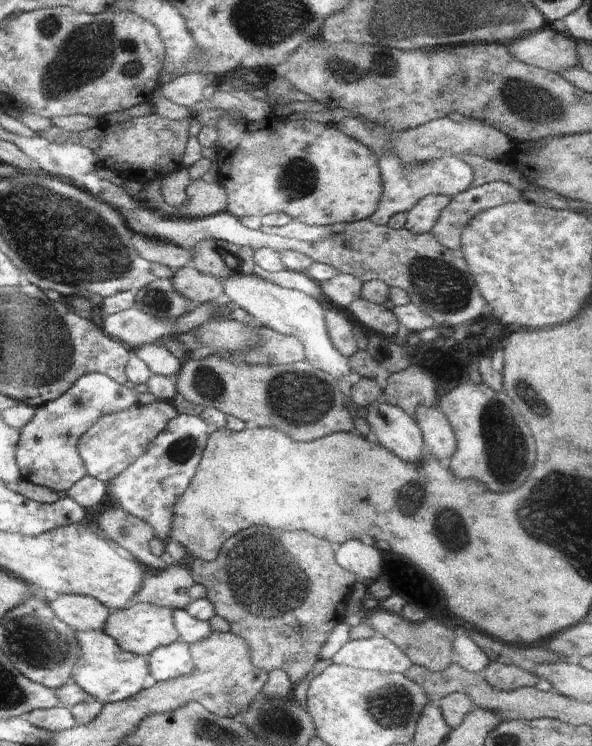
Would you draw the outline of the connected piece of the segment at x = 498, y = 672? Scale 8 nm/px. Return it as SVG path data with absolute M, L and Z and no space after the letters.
M496 662L483 668L479 675L482 679L486 679L490 686L503 691L513 691L520 687L535 687L540 681L540 678L530 671L514 665L496 664Z

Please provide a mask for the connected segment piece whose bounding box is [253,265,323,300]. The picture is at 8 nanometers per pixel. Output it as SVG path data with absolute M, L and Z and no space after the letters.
M255 265L253 272L258 277L262 277L267 281L277 284L278 286L297 290L307 294L308 296L314 297L315 299L323 300L323 292L319 283L312 280L306 273L291 271L286 267L276 271L275 273L270 273L265 271L263 268L260 268L258 265Z

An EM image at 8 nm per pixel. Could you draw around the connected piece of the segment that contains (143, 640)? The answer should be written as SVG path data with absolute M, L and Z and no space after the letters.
M132 602L130 606L112 612L102 631L111 636L122 650L146 657L152 654L155 648L170 644L179 637L174 628L171 610L150 603Z

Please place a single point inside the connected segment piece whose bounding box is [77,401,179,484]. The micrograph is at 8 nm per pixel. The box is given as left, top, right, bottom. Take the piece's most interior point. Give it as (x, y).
(114, 441)

